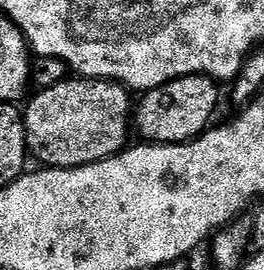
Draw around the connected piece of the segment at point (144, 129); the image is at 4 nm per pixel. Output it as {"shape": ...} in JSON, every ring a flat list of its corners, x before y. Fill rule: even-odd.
{"shape":[[181,76,167,84,151,88,137,101,132,112,132,124,143,141,151,144,185,144,211,127,218,108,219,85,209,76]]}

